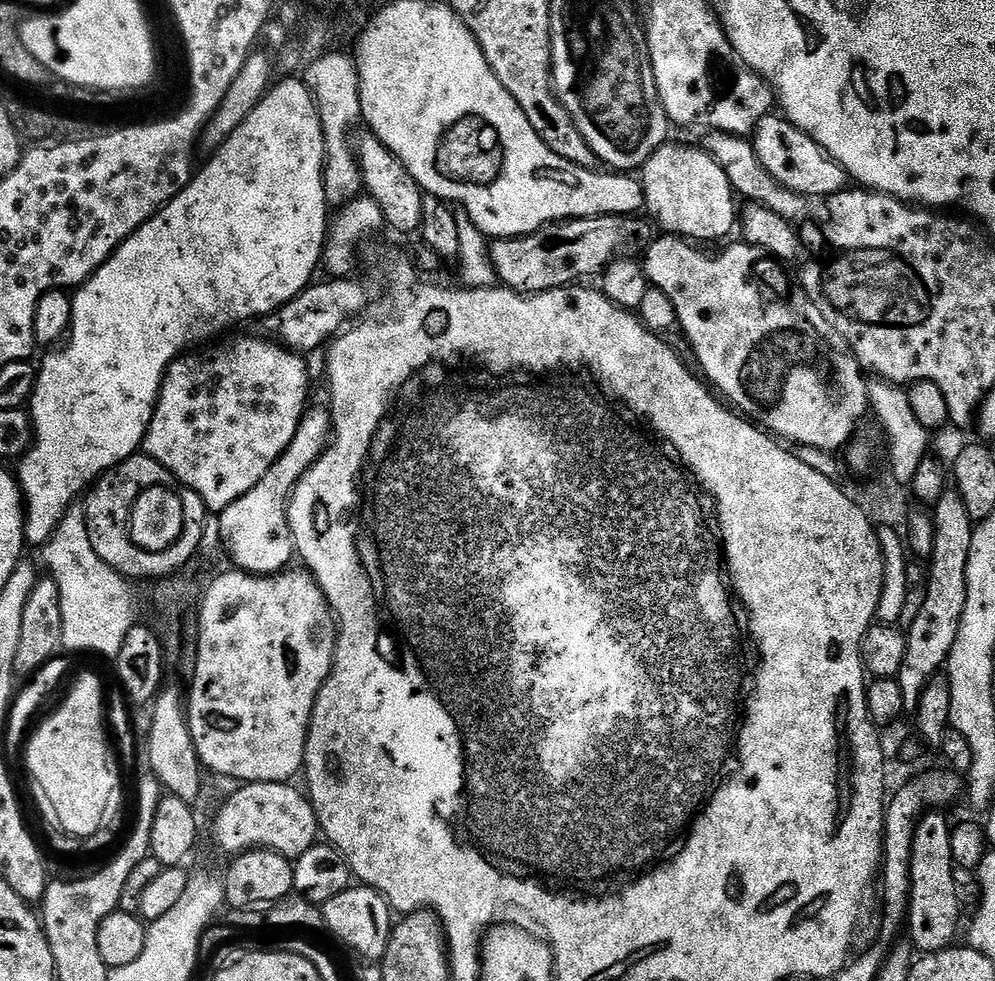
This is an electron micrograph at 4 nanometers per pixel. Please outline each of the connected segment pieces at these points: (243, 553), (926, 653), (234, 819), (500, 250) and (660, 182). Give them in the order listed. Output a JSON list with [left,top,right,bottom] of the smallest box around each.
[[219,407,334,576],[896,489,974,714],[212,782,318,858],[491,213,654,294],[640,142,738,242]]

